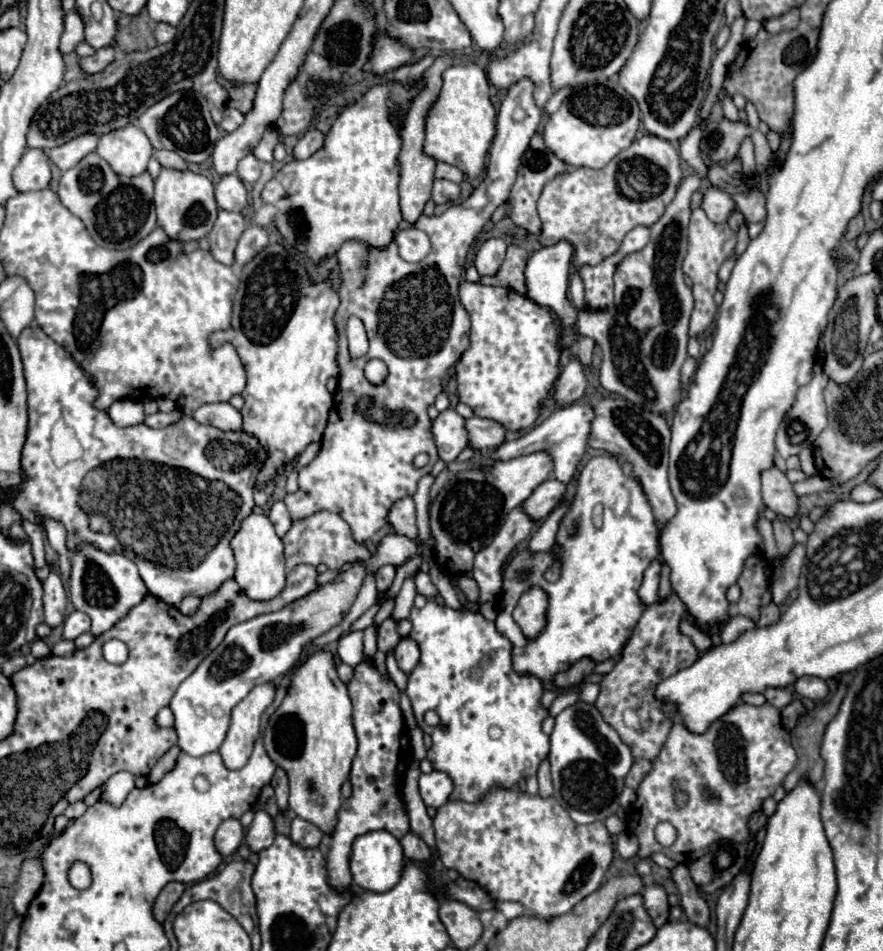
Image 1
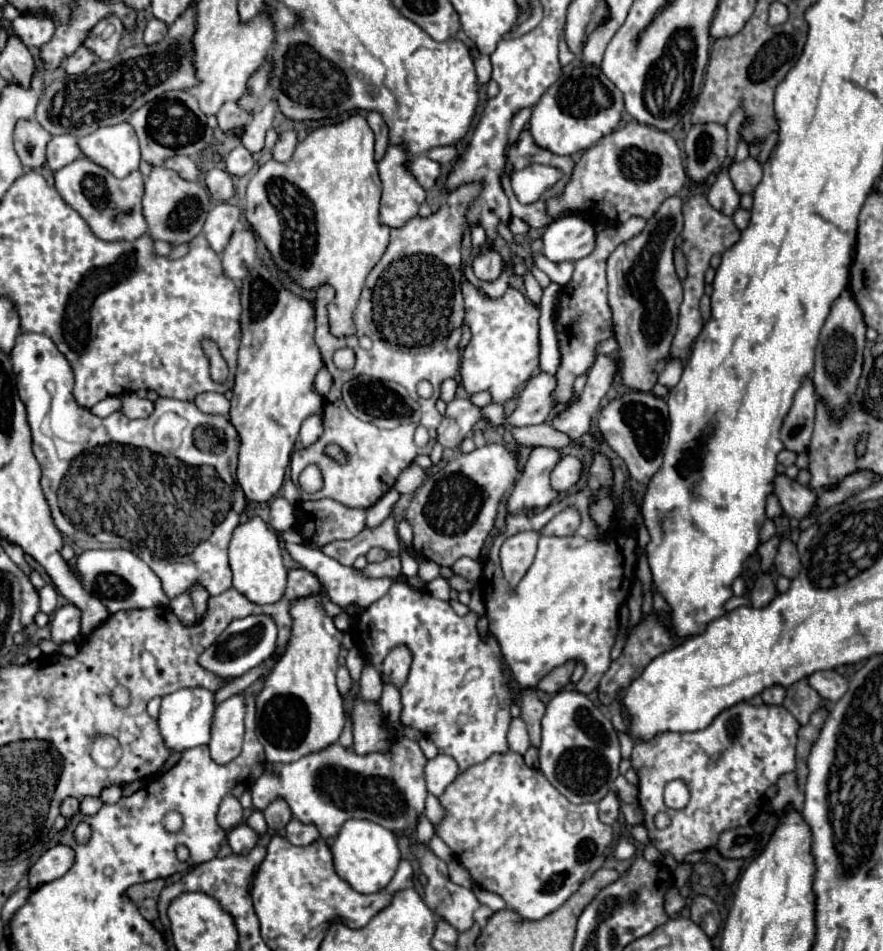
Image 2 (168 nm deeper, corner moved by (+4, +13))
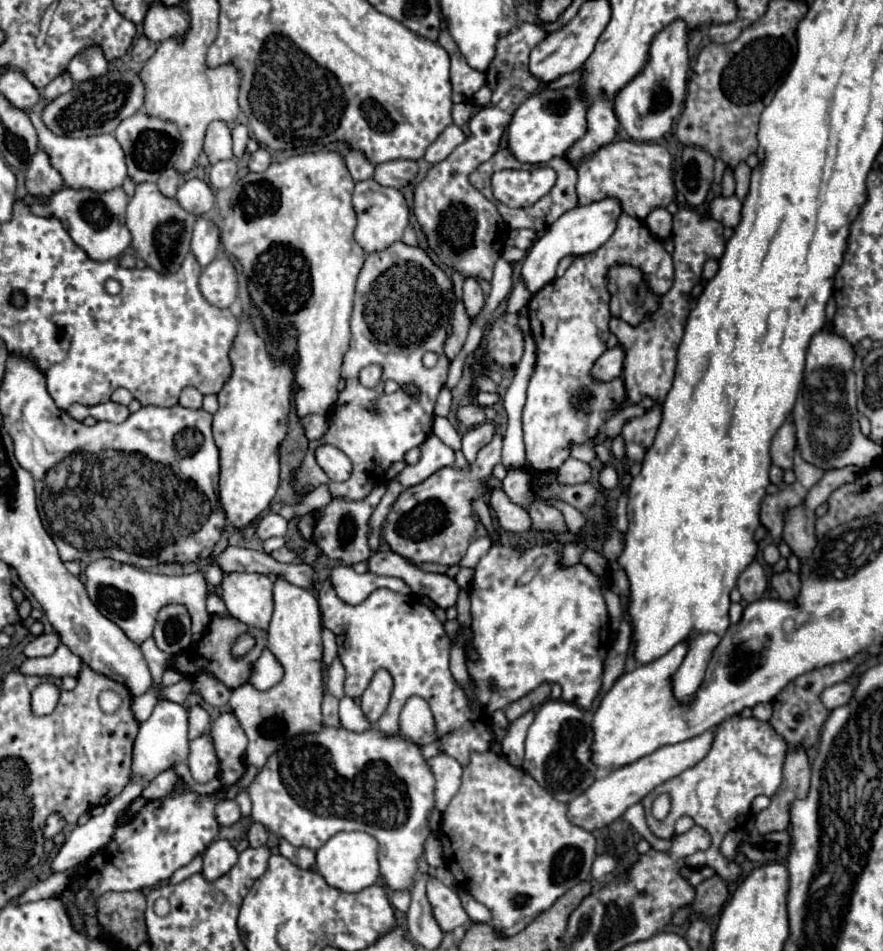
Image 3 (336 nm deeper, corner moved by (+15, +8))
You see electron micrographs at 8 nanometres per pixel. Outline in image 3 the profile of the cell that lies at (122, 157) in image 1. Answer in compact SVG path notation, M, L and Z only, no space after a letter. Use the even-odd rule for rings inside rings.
M32 110L26 111L37 133L39 133L39 147L49 155L51 165L61 173L63 183L71 189L93 189L97 193L107 193L115 187L121 187L123 179L127 177L125 157L121 151L121 145L113 135L93 135L93 137L59 137L49 131L39 114Z

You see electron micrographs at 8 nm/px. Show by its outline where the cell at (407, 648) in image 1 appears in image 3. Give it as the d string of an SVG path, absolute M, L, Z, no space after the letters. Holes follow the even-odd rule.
M377 671L377 675L371 679L369 687L361 695L361 709L363 709L365 717L373 725L385 713L387 703L389 703L389 695L391 695L391 689L393 689L391 675L387 671Z

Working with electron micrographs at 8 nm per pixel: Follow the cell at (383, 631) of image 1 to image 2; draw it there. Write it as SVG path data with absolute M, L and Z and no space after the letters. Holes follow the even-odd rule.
M394 582L380 600L360 612L352 636L358 640L362 656L374 666L380 666L390 648L398 644L406 644L410 648L412 668L406 684L400 688L404 706L402 722L404 726L412 726L430 738L438 746L440 754L456 758L460 772L484 762L492 754L508 752L506 734L512 722L510 706L524 688L514 678L506 678L508 672L504 670L504 658L494 634L488 634L488 638L482 640L478 632L478 614L468 612L466 616L458 616L448 602L434 598L428 590L410 588L406 582Z

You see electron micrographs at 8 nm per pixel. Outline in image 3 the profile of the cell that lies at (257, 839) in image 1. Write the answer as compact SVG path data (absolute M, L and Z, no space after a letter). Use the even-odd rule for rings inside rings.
M213 841L203 853L203 869L201 875L207 881L215 881L225 875L237 863L237 851L231 847L229 841Z

